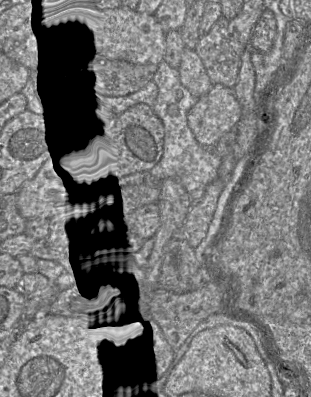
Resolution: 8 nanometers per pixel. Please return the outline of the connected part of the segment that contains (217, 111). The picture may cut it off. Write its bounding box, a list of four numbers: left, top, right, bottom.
[187,84,242,146]

